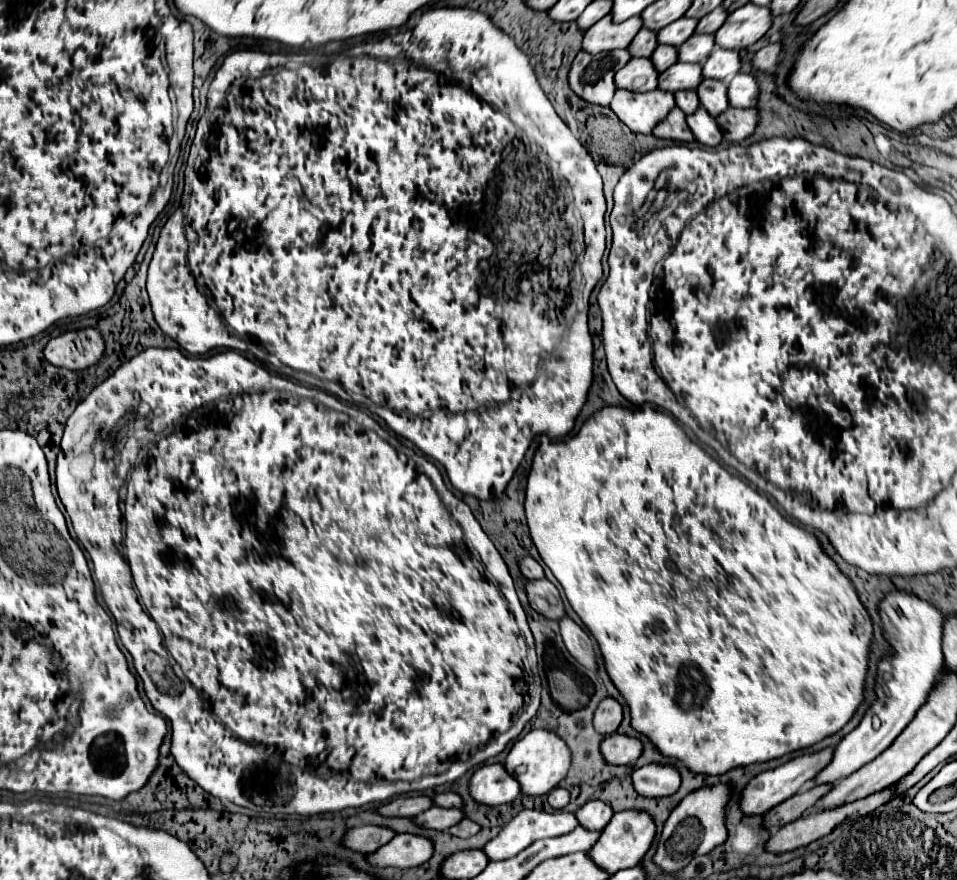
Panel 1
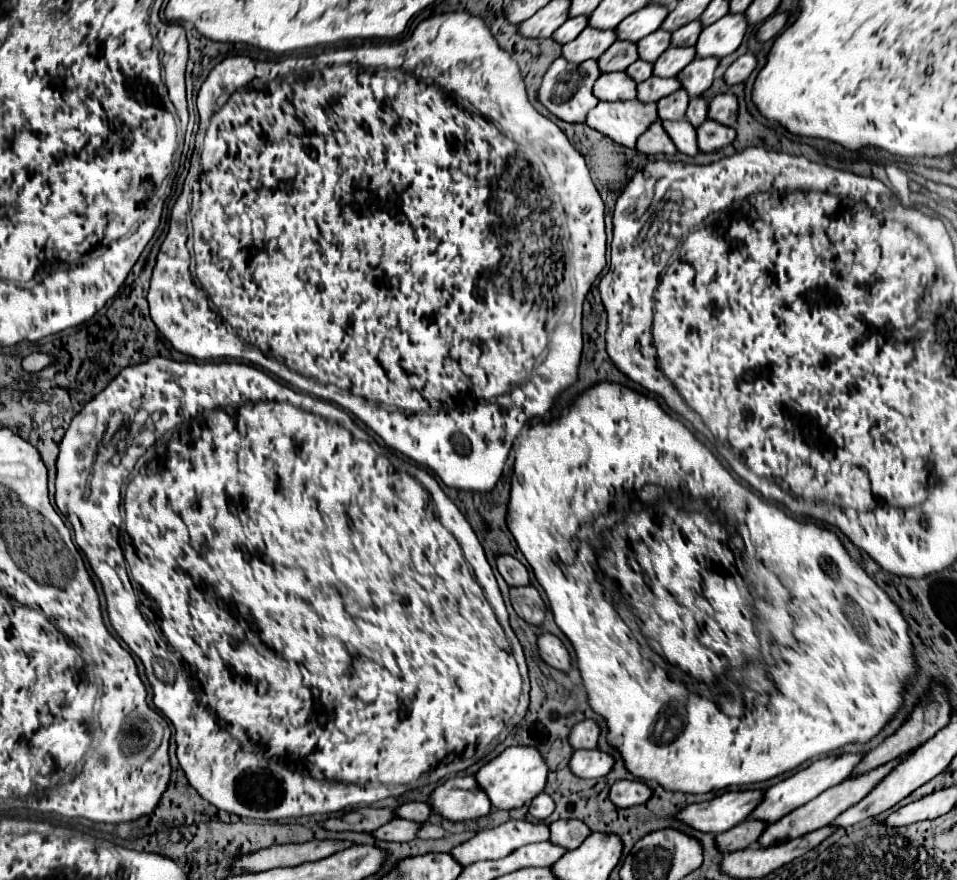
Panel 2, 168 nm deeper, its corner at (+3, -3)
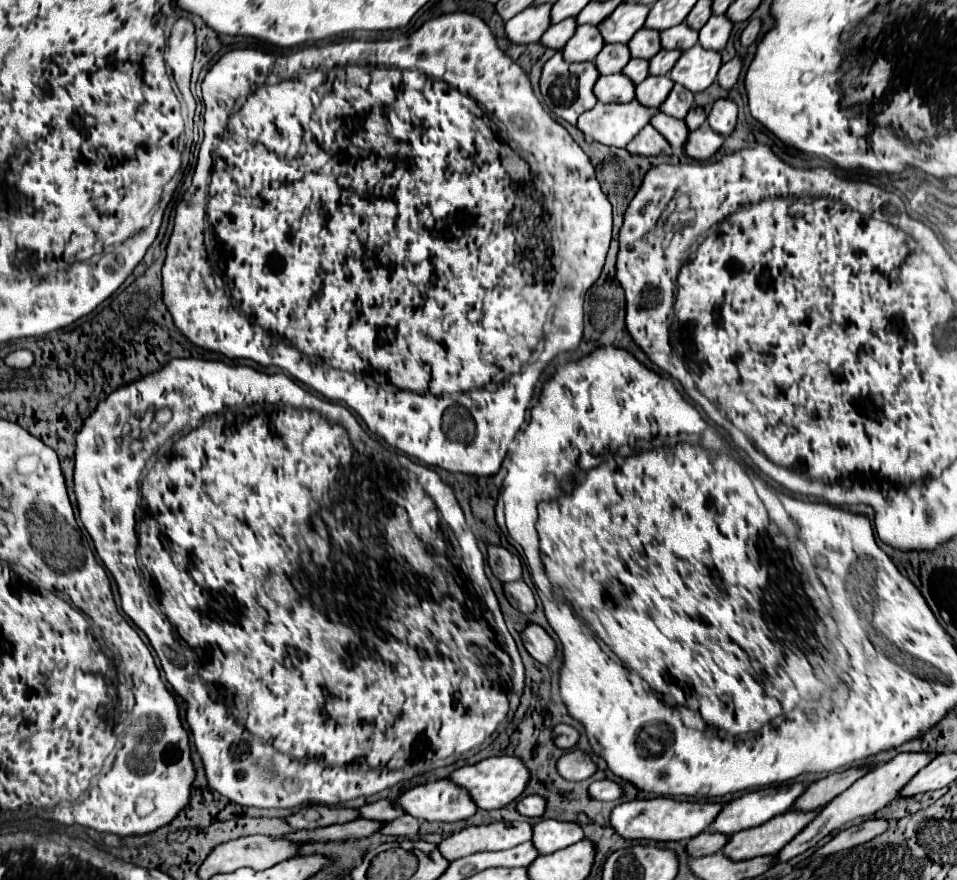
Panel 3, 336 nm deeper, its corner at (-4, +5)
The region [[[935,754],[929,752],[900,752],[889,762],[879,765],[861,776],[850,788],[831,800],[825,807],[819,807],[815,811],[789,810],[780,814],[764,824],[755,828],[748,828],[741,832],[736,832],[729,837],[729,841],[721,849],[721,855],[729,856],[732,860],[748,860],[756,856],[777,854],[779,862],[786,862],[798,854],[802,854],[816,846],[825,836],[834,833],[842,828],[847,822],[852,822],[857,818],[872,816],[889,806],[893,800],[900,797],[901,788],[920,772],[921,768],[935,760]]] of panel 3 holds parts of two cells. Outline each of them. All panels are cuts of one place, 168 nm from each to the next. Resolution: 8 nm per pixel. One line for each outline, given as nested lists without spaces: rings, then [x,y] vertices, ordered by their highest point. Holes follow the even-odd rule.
[[[900,752],[897,756],[894,756],[889,762],[879,765],[878,768],[874,768],[861,776],[859,780],[856,780],[850,788],[847,788],[842,794],[836,796],[831,800],[831,803],[825,805],[824,810],[820,814],[813,818],[812,822],[805,826],[804,830],[795,836],[791,842],[788,842],[784,848],[777,853],[777,859],[779,862],[786,862],[798,854],[802,854],[816,846],[820,840],[825,836],[834,833],[839,828],[842,828],[847,822],[852,822],[857,818],[865,816],[872,816],[875,812],[878,812],[889,806],[893,800],[900,797],[901,788],[908,784],[908,781],[912,780],[913,776],[916,776],[917,772],[920,772],[921,768],[926,768],[926,765],[932,763],[935,760],[935,754],[929,754],[929,752]]]
[[[824,807],[815,811],[789,810],[755,828],[736,832],[721,849],[721,855],[729,856],[732,860],[748,860],[756,856],[777,854],[822,810]]]

